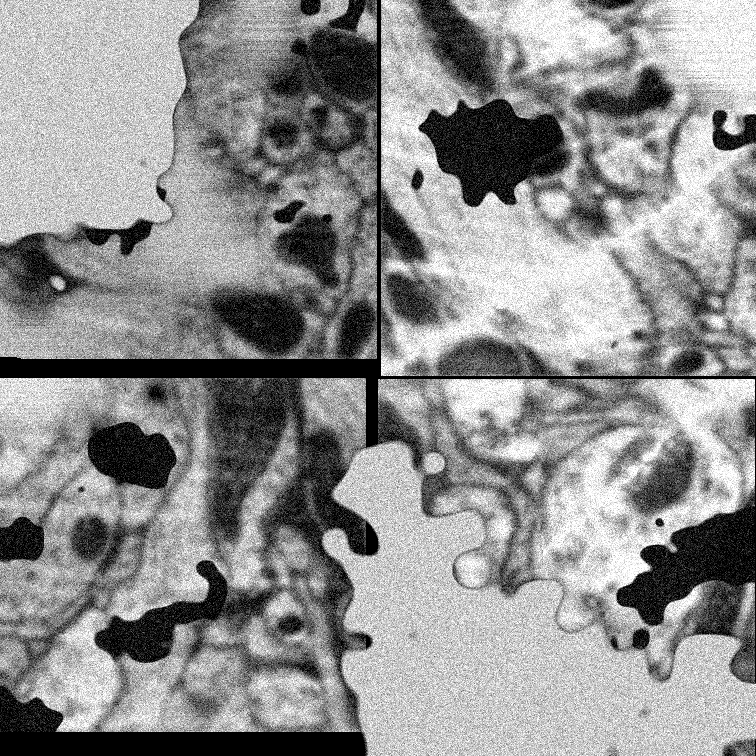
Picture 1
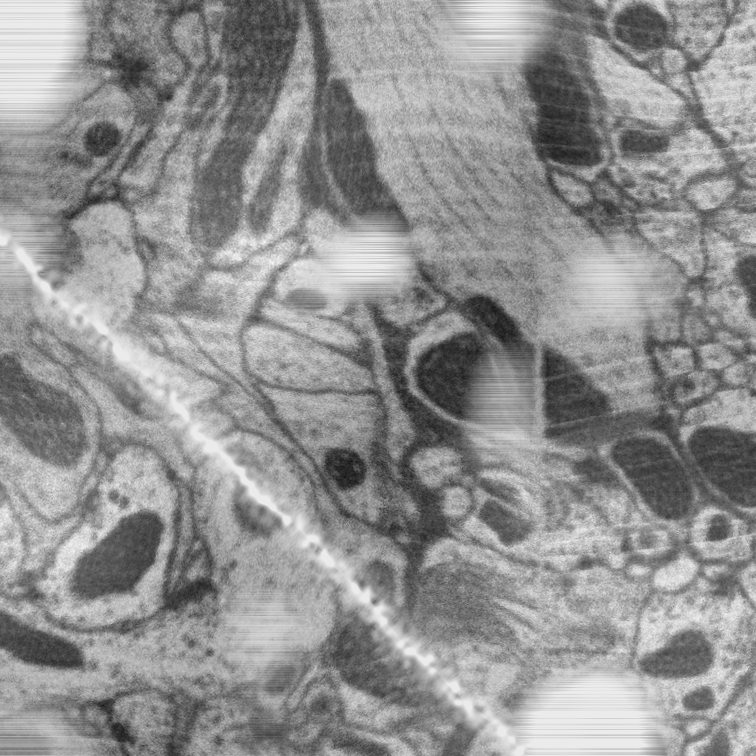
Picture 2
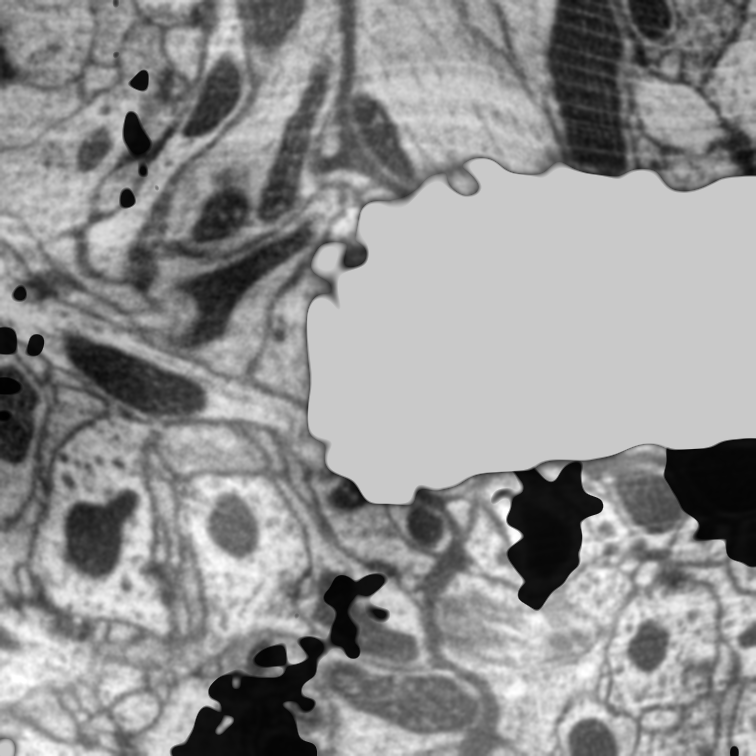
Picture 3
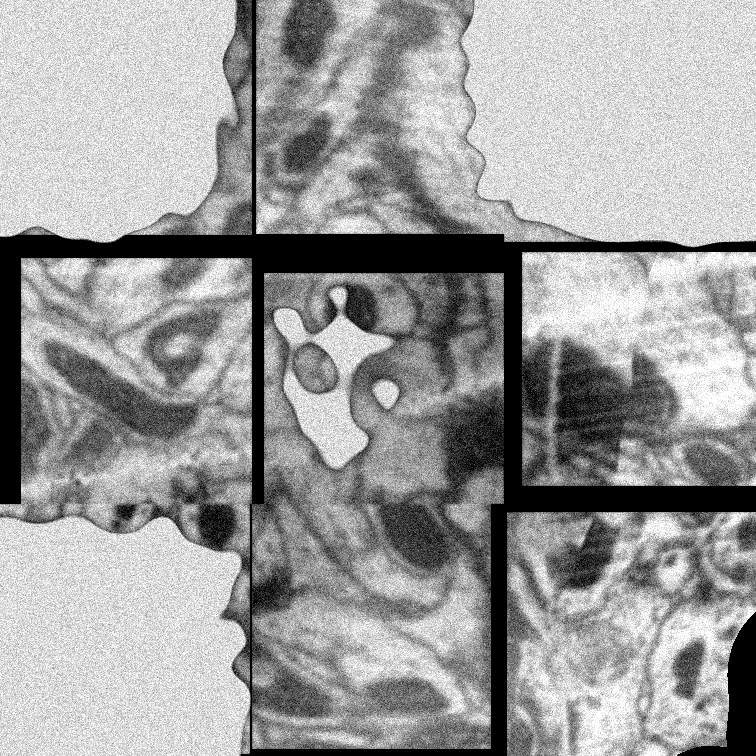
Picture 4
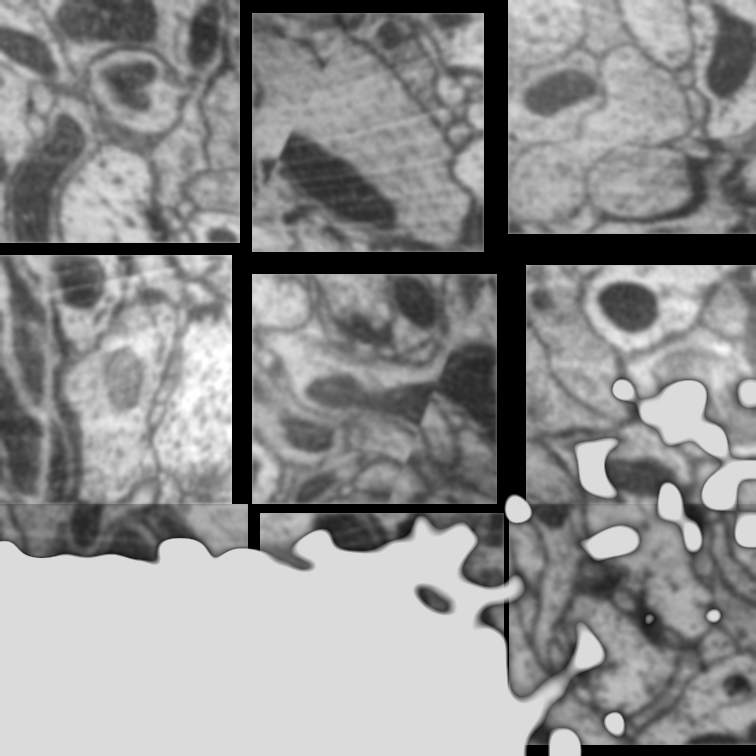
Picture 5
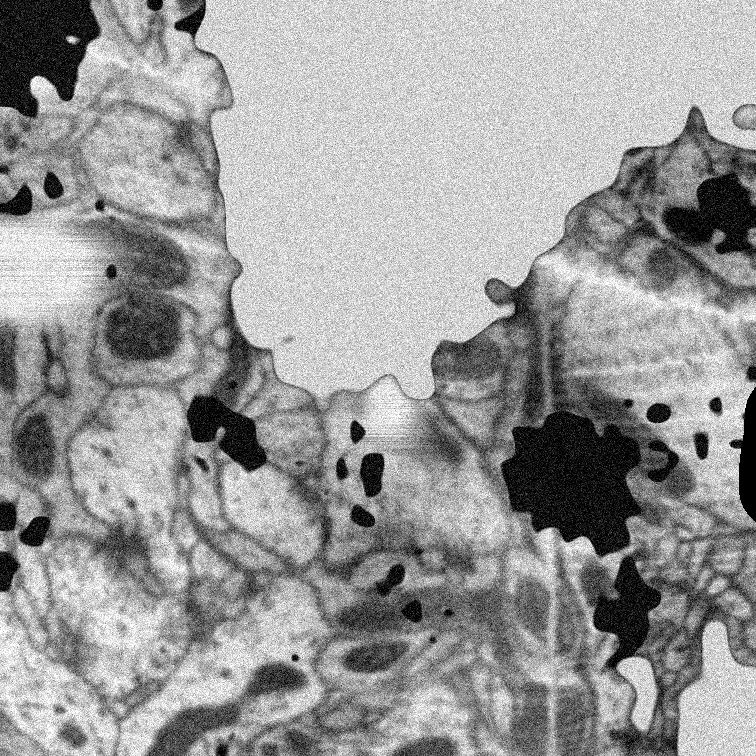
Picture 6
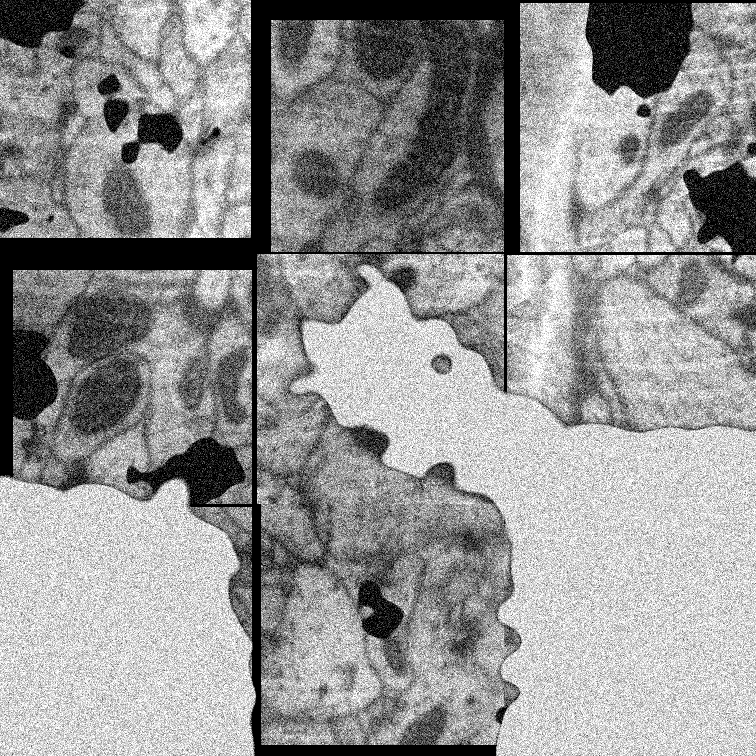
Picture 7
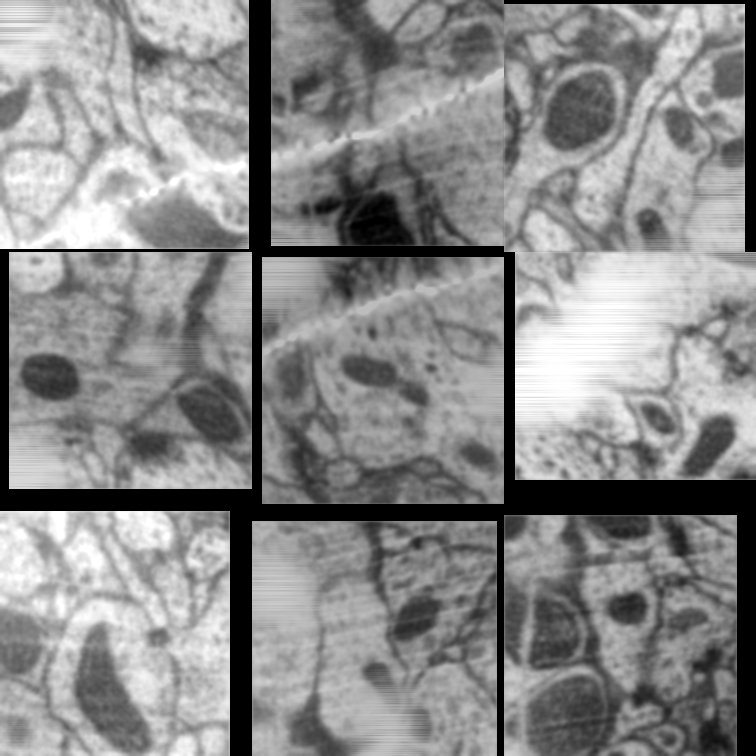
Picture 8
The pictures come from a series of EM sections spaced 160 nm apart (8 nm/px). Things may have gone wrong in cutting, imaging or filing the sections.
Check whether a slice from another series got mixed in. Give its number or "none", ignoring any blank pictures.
none

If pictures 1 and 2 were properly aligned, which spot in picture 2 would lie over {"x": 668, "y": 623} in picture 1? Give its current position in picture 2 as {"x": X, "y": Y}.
{"x": 302, "y": 645}

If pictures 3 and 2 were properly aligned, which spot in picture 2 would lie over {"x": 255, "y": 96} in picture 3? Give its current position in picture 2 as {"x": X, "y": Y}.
{"x": 248, "y": 89}

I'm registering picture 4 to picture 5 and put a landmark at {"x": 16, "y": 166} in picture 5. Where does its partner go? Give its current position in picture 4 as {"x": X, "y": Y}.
{"x": 35, "y": 465}

